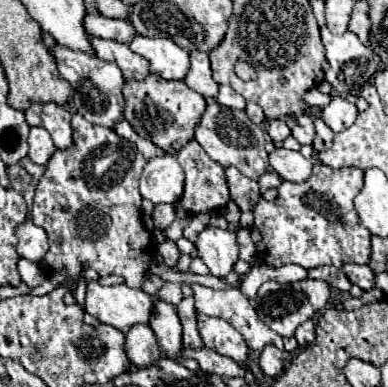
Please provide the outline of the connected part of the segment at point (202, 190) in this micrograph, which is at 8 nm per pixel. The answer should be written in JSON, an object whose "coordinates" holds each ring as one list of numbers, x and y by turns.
{"coordinates":[[190,140,190,142,176,154,176,160,180,162,180,166,184,168,184,174,186,174,184,194,182,194,182,198,174,204,176,208,182,208,182,210,186,210,186,212,190,212,190,214,200,214,200,212,208,212,208,210,222,210,222,208,230,202,224,168,222,168,220,164,216,164,214,160,210,160,208,154,202,150,202,146,200,146,196,140]]}

